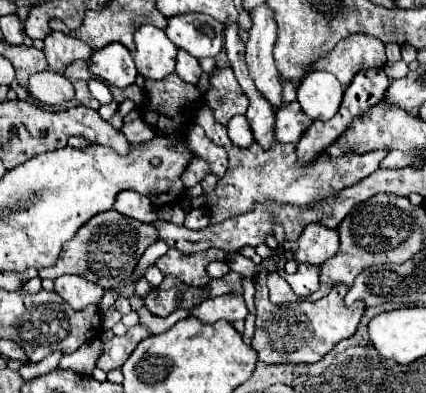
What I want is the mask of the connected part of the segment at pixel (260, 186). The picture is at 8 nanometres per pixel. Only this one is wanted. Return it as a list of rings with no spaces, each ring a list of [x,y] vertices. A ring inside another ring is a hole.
[[[201,104],[195,110],[193,122],[205,130],[207,138],[213,144],[223,146],[229,154],[229,168],[227,168],[225,176],[217,182],[213,192],[205,194],[211,224],[219,224],[221,220],[249,212],[255,208],[255,204],[277,202],[277,204],[313,208],[315,202],[333,198],[333,196],[337,196],[337,192],[367,178],[371,172],[375,172],[379,168],[379,162],[387,156],[387,152],[379,152],[379,150],[367,152],[363,156],[347,154],[347,156],[341,156],[335,160],[329,154],[325,154],[325,156],[319,156],[311,166],[299,166],[297,156],[295,156],[295,144],[275,142],[271,150],[263,150],[259,144],[253,144],[251,148],[245,148],[245,150],[237,148],[227,136],[227,126],[215,122],[213,112],[209,110],[207,104]]]

